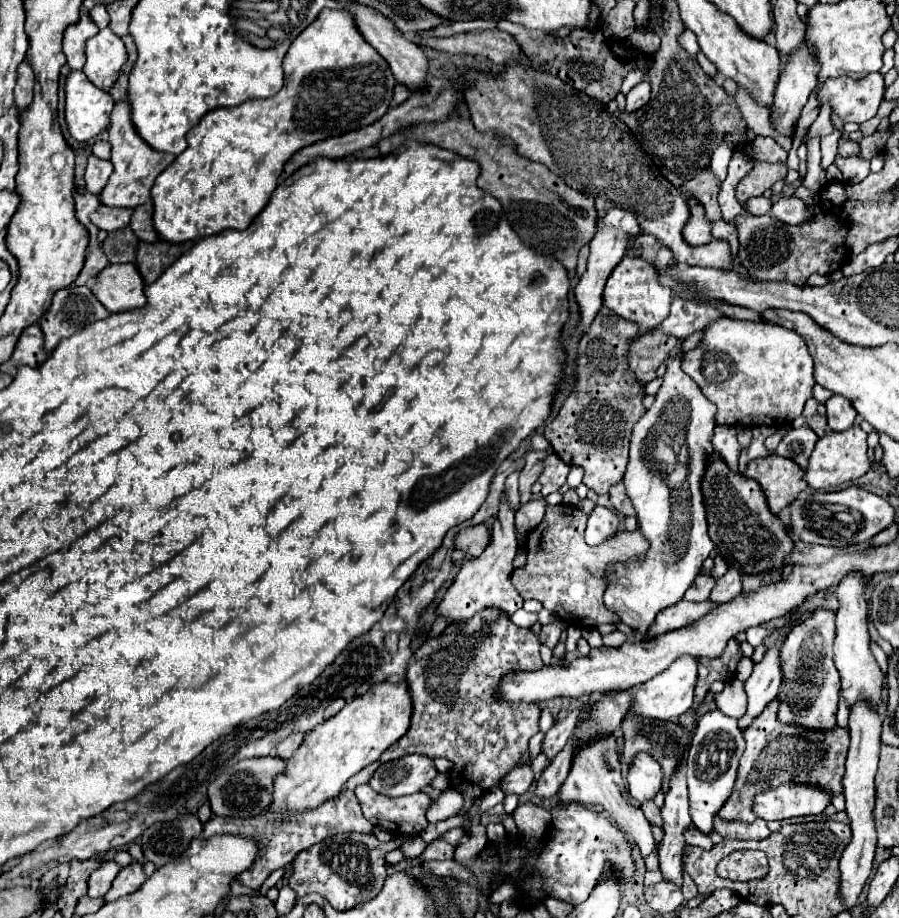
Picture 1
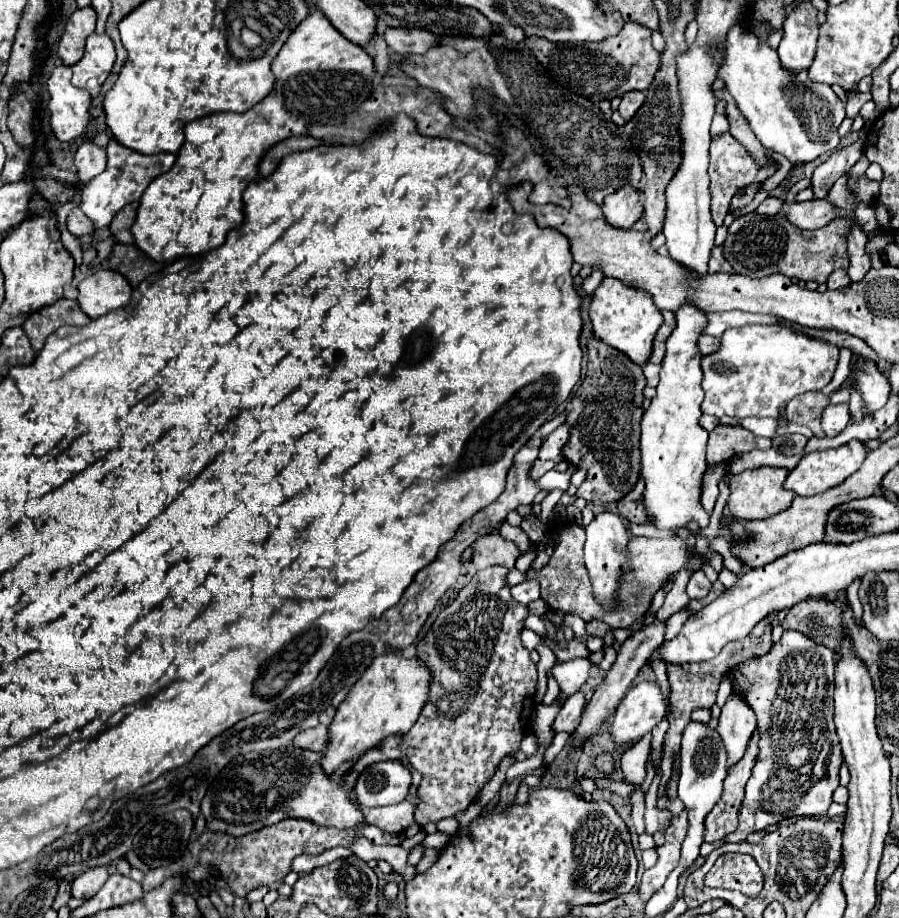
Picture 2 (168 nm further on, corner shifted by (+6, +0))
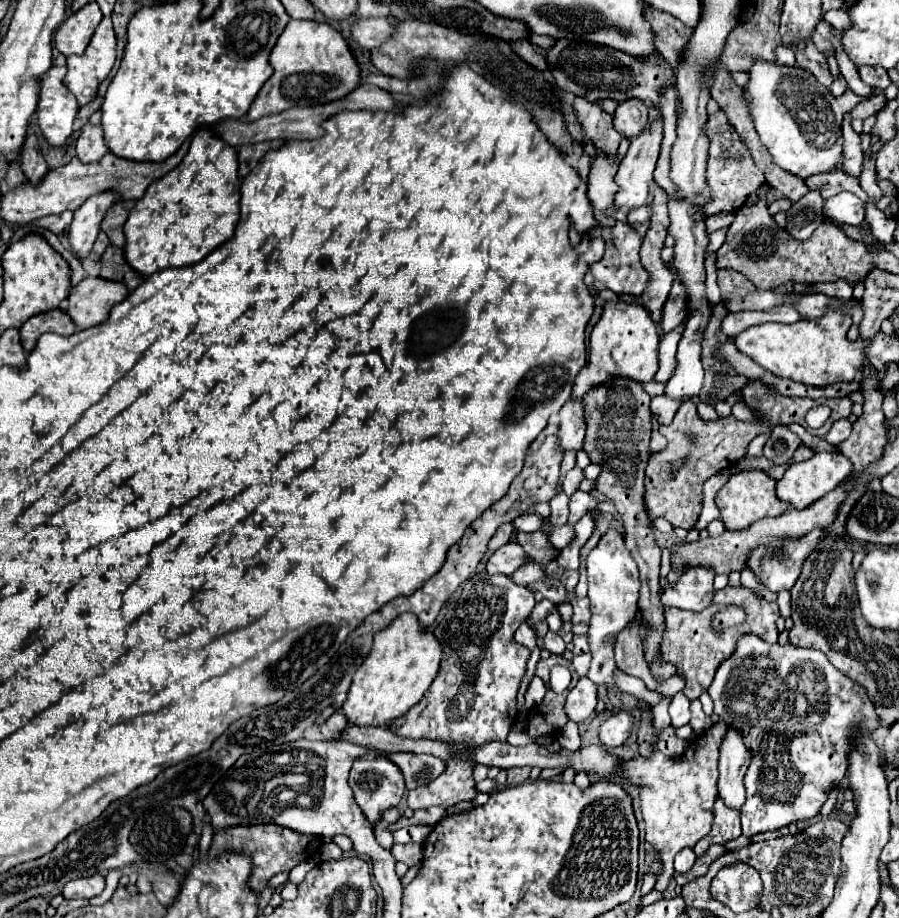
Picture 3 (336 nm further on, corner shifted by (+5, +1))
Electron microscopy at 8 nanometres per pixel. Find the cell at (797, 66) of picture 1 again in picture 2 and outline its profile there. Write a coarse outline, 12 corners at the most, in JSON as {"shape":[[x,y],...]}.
{"shape":[[800,2],[784,20],[778,56],[784,68],[810,68],[818,10]]}

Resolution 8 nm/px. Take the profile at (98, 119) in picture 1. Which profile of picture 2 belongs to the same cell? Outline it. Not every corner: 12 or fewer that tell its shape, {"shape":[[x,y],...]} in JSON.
{"shape":[[70,66],[48,78],[50,128],[60,142],[90,122],[90,94]]}

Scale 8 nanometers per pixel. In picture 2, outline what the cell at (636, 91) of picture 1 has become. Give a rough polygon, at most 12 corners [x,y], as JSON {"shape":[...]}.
{"shape":[[644,92],[624,94],[618,106],[628,122],[646,100]]}

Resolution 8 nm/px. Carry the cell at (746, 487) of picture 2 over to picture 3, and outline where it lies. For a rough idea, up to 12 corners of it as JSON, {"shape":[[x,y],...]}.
{"shape":[[765,471],[731,475],[717,493],[727,529],[781,515]]}

